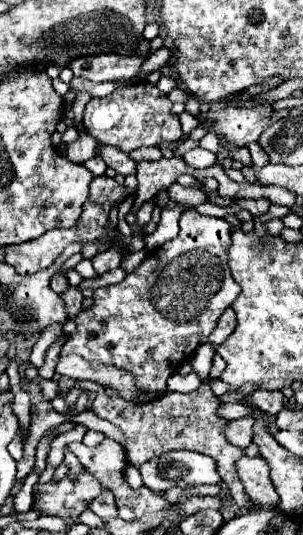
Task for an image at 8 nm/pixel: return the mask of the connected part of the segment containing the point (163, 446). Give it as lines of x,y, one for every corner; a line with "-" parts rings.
77,381
77,385
81,385
81,389
93,389
97,393
97,397
93,401
93,411
97,417
107,419
109,423
113,423
115,427
121,429
121,433
125,435
127,461
131,465
139,467
139,465
147,463
149,459
161,455
163,451
173,451
173,449
187,449
187,451
211,455
217,461
217,471
219,471
221,479
227,483
237,507
241,511
251,509
251,499
245,493
245,489
235,473
235,465
233,465
235,459
241,457
241,449
231,445
225,437
225,427
229,421
217,415
217,409
223,403
213,395
209,383
201,385
199,389
195,389
191,393
165,393
165,397
159,397
147,405
135,405
135,403
121,401
121,399
109,399
105,395
103,387
93,381

